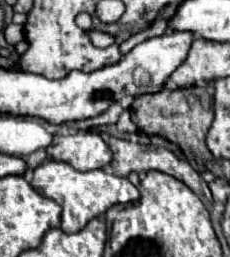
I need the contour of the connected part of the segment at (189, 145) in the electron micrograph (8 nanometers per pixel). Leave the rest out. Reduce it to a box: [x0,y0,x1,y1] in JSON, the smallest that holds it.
[132,87,214,171]

